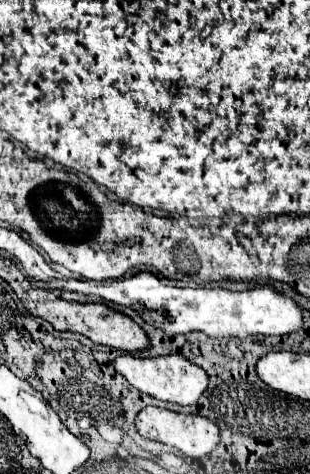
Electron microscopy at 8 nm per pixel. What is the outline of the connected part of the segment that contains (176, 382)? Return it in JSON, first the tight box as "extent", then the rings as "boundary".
{"extent":[113,354,209,406],"boundary":[[[125,354],[125,356],[117,356],[113,366],[121,376],[127,378],[131,386],[163,402],[193,406],[209,386],[209,374],[181,354],[169,354],[169,356],[157,356],[157,358],[141,358],[141,356]]]}

